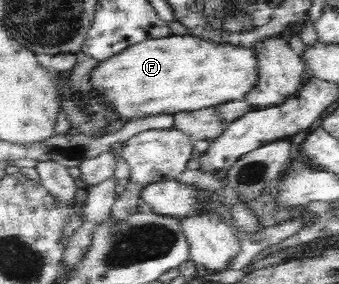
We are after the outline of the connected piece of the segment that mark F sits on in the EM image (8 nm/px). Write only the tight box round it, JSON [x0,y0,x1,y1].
[92,33,260,120]

